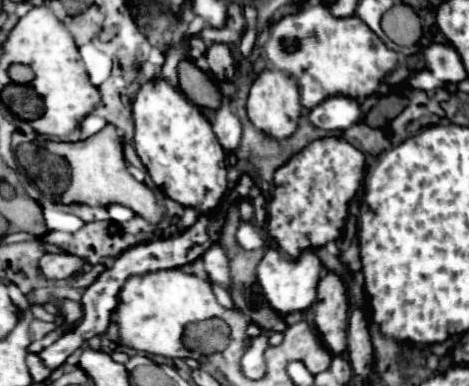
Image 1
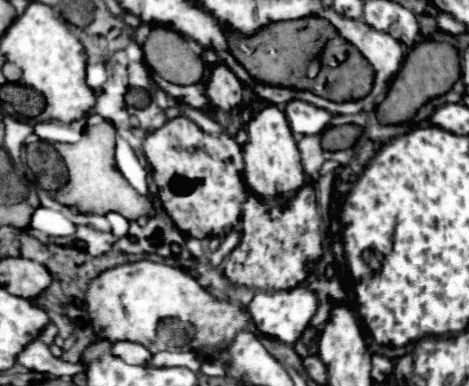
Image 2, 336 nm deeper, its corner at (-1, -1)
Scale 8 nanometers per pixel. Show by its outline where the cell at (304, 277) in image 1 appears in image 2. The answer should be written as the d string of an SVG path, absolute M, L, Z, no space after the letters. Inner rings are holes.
M296 285L294 289L284 289L284 291L258 291L252 303L248 305L248 311L260 333L292 345L300 337L300 333L308 327L312 315L316 313L316 307L318 299L314 291L306 285Z

